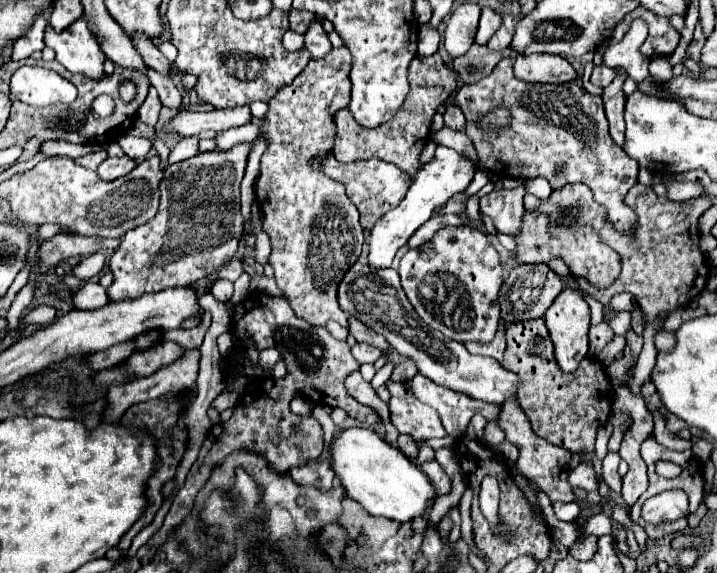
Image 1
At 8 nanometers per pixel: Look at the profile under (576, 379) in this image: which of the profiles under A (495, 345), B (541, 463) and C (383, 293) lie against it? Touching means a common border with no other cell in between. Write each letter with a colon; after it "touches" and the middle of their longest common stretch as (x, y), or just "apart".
A: touches (506, 343)
B: touches (542, 436)
C: touches (511, 372)

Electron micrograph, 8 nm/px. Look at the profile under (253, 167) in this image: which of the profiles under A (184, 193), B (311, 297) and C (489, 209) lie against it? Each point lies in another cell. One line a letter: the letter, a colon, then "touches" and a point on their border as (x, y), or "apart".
A: touches (241, 183)
B: touches (259, 163)
C: apart

